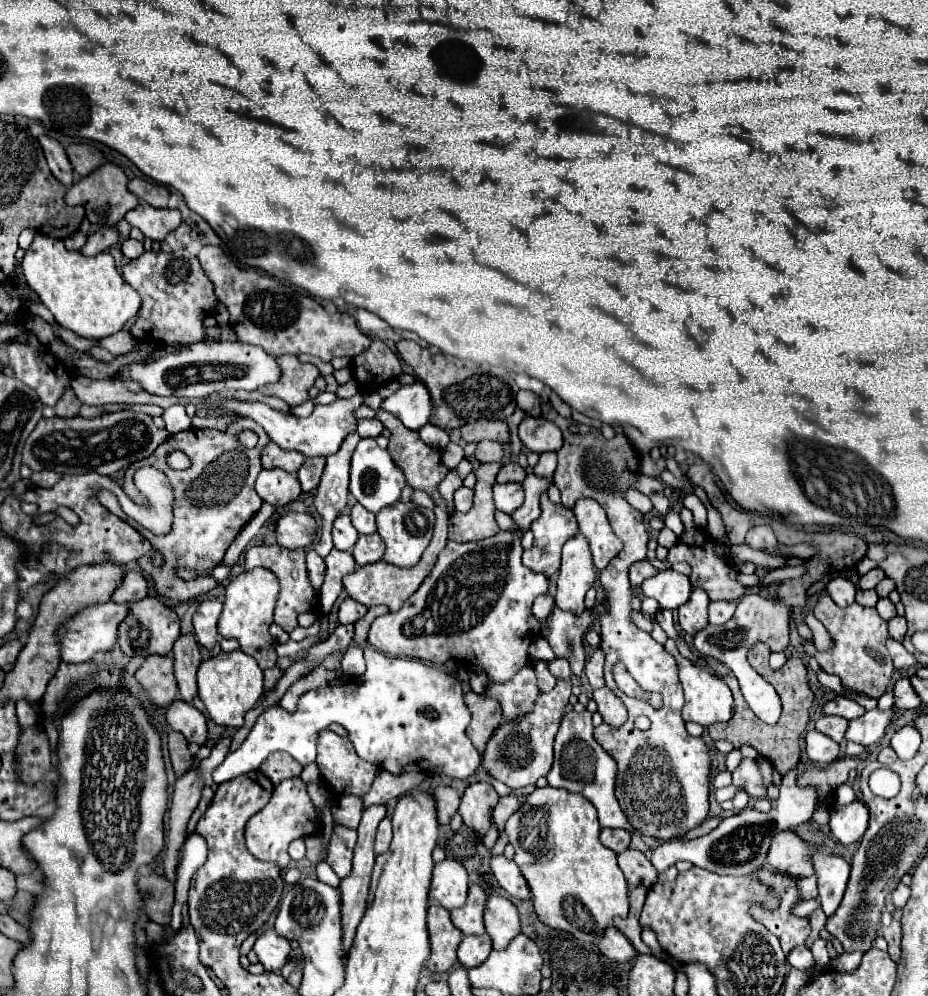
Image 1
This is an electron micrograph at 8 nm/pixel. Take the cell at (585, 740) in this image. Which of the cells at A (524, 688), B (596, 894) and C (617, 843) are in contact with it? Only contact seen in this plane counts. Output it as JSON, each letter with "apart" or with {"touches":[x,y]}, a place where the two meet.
{"A":"apart","B":{"touches":[584,797]},"C":{"touches":[617,828]}}

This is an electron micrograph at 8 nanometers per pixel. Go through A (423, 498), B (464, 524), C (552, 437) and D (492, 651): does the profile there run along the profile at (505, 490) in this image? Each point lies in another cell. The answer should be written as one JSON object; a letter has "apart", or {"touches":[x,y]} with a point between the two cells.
{"A":"apart","B":{"touches":[492,497]},"C":"apart","D":{"touches":[523,499]}}

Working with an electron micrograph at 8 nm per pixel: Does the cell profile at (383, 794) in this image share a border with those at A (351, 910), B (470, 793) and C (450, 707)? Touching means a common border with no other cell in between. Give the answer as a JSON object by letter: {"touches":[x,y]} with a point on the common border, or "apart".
{"A":{"touches":[374,804]},"B":"apart","C":{"touches":[402,773]}}

